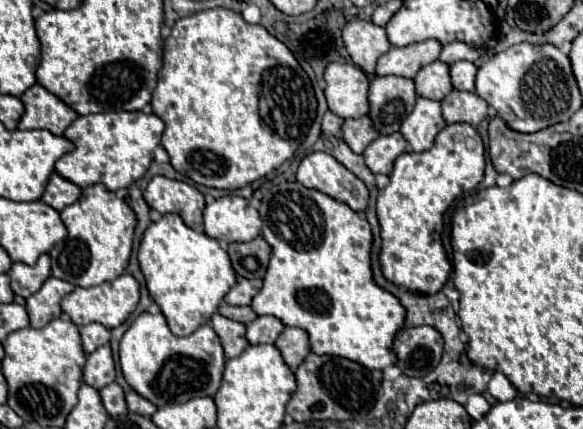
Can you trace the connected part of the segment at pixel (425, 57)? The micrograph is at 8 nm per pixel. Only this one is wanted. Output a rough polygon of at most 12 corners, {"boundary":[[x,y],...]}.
{"boundary":[[436,40],[390,48],[380,56],[376,76],[414,78],[434,62]]}

